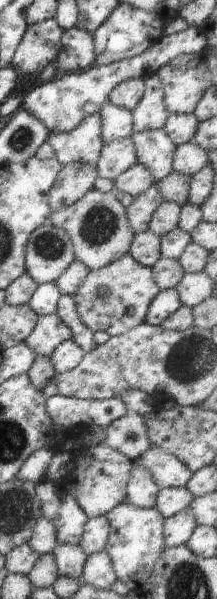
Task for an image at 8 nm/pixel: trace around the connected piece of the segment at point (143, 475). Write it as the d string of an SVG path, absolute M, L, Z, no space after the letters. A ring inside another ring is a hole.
M132 465L126 495L126 500L129 503L133 503L133 505L137 505L141 509L153 508L159 490L146 467Z

